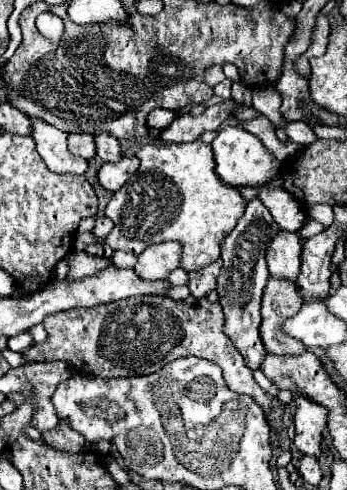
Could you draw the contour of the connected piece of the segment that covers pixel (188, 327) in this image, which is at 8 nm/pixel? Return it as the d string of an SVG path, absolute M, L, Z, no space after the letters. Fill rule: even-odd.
M129 297L109 305L97 305L93 309L69 309L45 317L47 339L43 343L31 343L21 351L23 359L29 363L39 361L67 361L75 371L85 375L95 375L103 379L111 377L137 377L149 375L173 359L195 355L213 361L221 367L223 379L235 393L249 395L257 405L261 405L265 417L271 411L273 397L267 395L253 379L253 371L245 367L243 357L229 345L223 333L223 311L219 303L209 303L205 297L187 297L175 301L167 297L155 301L153 297ZM155 307L159 313L155 313Z

